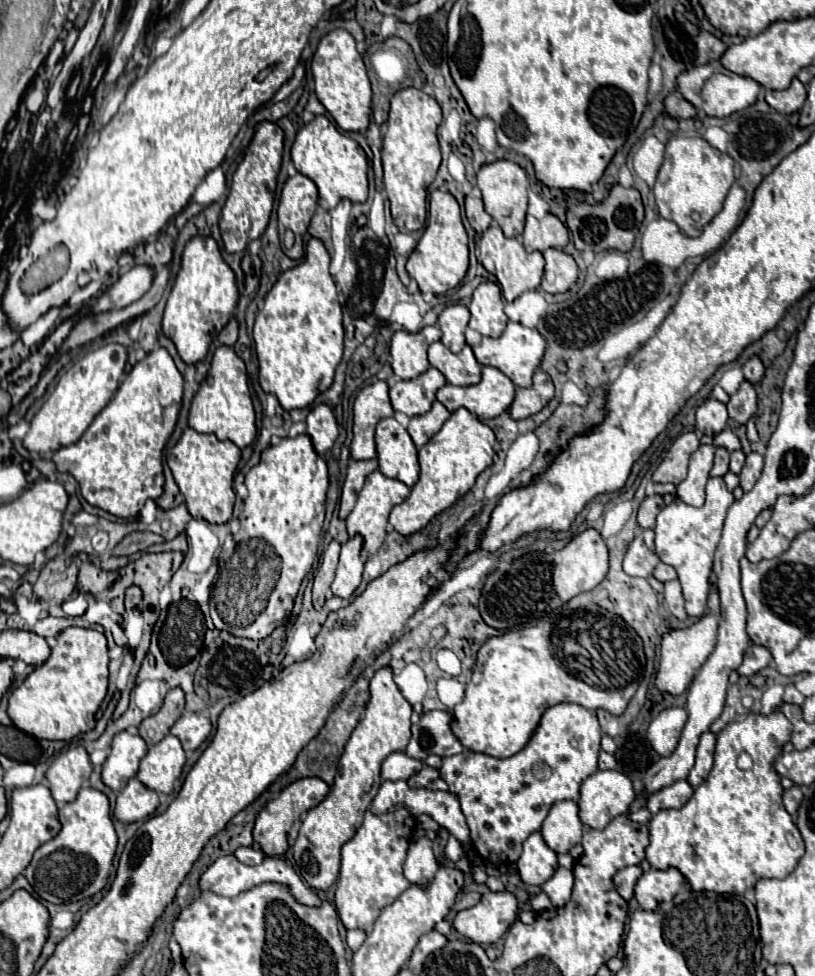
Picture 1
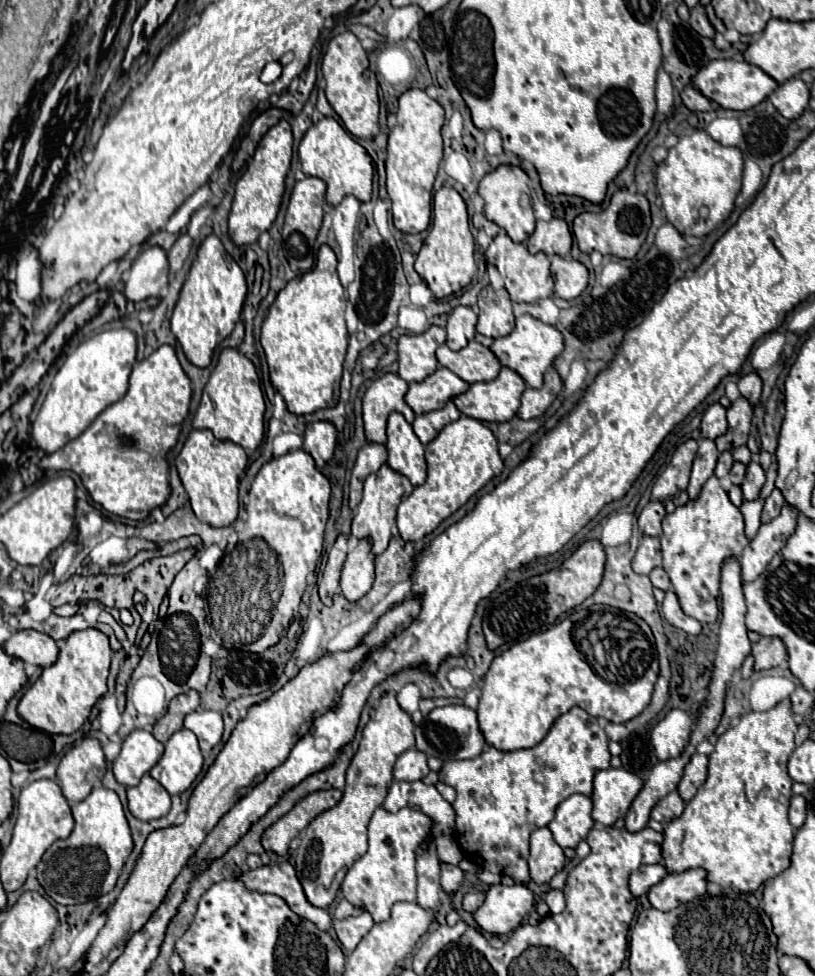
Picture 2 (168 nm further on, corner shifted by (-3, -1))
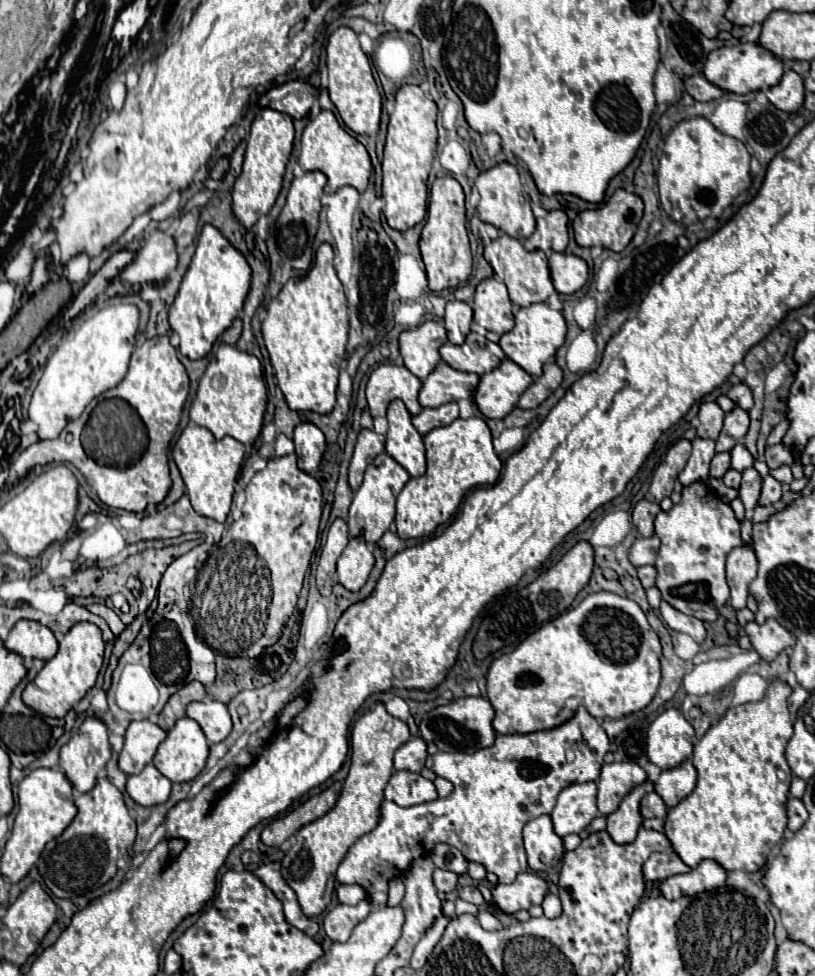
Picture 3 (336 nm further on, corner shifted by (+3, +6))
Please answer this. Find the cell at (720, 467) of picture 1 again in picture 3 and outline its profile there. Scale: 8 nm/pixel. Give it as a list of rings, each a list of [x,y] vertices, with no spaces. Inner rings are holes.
[[[717,453],[711,461],[711,477],[721,479],[729,467],[731,467],[731,455],[729,453]]]

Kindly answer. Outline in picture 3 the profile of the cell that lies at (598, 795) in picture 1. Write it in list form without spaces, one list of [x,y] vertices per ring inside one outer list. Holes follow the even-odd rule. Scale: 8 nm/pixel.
[[[611,763],[603,765],[601,777],[597,781],[599,795],[597,807],[603,815],[613,813],[621,799],[637,785],[647,781],[647,773],[637,763]]]

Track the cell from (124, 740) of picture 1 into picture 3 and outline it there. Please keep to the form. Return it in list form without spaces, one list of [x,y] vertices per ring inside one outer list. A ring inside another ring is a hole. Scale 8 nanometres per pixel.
[[[133,721],[125,733],[125,747],[119,753],[119,769],[127,775],[141,773],[143,767],[155,757],[159,743],[167,733],[151,721]]]

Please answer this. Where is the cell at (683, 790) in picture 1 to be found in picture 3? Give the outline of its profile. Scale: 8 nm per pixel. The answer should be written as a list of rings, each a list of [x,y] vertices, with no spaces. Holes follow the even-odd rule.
[[[651,791],[641,799],[641,815],[643,817],[665,817],[667,815],[667,807],[663,803],[663,799]]]

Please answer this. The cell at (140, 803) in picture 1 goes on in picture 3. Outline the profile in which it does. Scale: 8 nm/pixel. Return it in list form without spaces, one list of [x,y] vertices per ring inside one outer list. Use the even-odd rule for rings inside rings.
[[[147,765],[141,773],[129,775],[127,779],[127,791],[133,797],[135,803],[143,807],[153,807],[159,803],[165,803],[171,793],[171,781],[161,775],[155,765]]]

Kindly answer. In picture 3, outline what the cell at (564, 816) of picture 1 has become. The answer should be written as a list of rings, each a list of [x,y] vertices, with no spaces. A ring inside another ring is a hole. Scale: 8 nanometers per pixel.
[[[593,781],[565,787],[559,793],[557,805],[551,813],[555,833],[559,837],[565,837],[569,833],[581,833],[599,813],[595,797],[597,797],[597,785]]]

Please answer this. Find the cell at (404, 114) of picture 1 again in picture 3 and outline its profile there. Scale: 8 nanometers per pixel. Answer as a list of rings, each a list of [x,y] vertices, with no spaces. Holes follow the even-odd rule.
[[[403,85],[397,91],[395,111],[389,119],[385,157],[383,157],[383,199],[385,219],[391,229],[407,231],[423,221],[427,213],[427,177],[431,171],[438,131],[435,101],[421,91],[417,85]]]

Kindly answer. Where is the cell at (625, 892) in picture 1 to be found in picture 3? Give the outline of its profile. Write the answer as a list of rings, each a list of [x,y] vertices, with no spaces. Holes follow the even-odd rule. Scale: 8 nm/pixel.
[[[675,851],[671,853],[653,853],[645,865],[643,865],[643,875],[647,881],[663,881],[671,875],[679,873],[689,873],[691,867],[687,867]]]

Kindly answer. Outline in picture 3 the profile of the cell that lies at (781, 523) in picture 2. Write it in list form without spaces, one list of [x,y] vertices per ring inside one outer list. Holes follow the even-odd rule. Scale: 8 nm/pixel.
[[[751,545],[735,547],[727,557],[727,585],[731,589],[731,605],[743,609],[749,595],[749,583],[755,579],[757,561]]]

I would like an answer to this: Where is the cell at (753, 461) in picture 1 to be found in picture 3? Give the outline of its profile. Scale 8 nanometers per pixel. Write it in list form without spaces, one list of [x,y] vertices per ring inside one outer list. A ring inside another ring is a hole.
[[[751,467],[743,471],[743,481],[741,481],[741,489],[739,489],[739,497],[745,505],[747,517],[753,515],[753,509],[759,501],[759,493],[761,493],[761,475]]]

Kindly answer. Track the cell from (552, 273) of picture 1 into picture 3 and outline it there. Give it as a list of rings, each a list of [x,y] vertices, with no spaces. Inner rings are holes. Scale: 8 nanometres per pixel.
[[[551,253],[549,257],[549,267],[551,267],[551,277],[557,293],[575,293],[579,291],[587,279],[589,279],[589,269],[587,263],[581,257],[569,255],[569,253]]]

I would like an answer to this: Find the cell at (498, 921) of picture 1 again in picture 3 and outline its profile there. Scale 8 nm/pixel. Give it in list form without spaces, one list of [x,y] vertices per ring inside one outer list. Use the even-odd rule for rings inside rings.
[[[525,871],[525,873],[519,873],[519,877],[509,885],[499,883],[493,889],[493,899],[499,911],[511,915],[515,911],[529,909],[531,905],[541,905],[547,893],[549,893],[549,883],[539,875]]]

